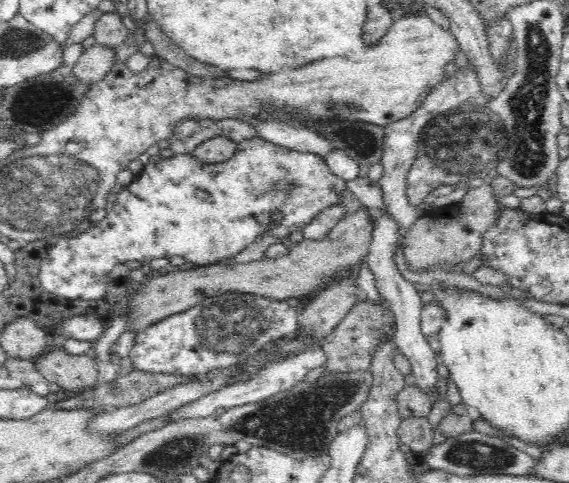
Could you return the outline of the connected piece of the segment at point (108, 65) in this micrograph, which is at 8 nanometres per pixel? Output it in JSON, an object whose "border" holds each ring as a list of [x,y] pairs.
{"border":[[[97,42],[88,47],[84,56],[74,65],[74,73],[94,82],[103,79],[116,64],[116,46]]]}

